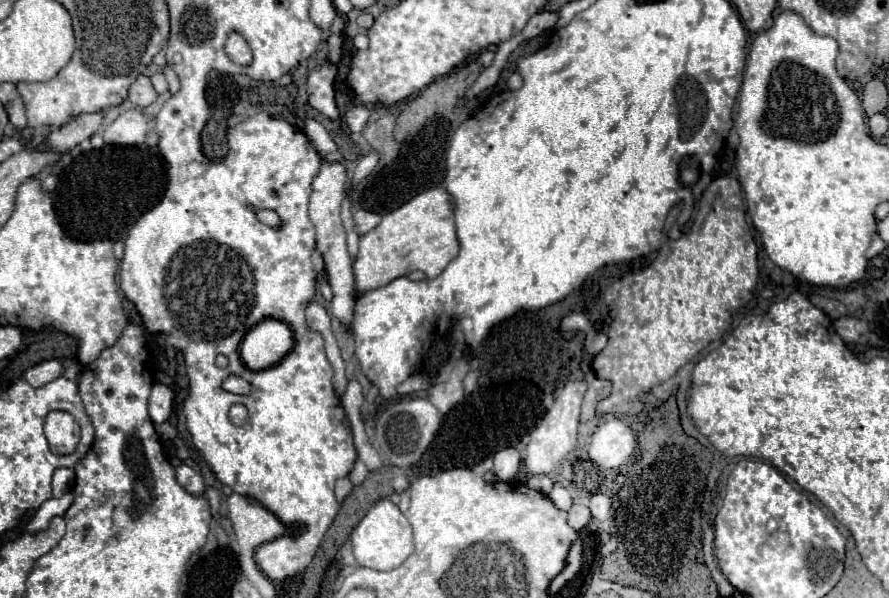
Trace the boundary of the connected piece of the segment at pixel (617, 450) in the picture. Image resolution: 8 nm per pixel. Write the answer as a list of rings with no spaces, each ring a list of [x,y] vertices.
[[[608,418],[598,424],[596,432],[590,438],[588,454],[590,460],[598,466],[620,468],[634,454],[636,438],[628,424],[620,418]]]

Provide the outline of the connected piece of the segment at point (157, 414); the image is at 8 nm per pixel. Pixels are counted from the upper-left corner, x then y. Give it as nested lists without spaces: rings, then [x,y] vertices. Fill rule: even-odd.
[[[154,384],[148,398],[148,412],[156,424],[162,424],[170,418],[172,412],[172,390],[164,384]]]

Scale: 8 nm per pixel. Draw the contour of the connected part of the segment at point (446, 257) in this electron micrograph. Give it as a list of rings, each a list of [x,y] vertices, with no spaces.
[[[442,186],[424,190],[398,210],[388,212],[372,232],[360,238],[358,258],[354,260],[356,290],[362,294],[386,286],[394,278],[408,276],[414,270],[424,272],[428,278],[436,278],[458,252],[460,244],[456,238],[452,196]]]

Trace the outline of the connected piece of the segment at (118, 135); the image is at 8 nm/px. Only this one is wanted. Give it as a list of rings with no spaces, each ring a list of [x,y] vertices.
[[[132,108],[132,110],[122,112],[104,130],[106,144],[134,146],[134,144],[144,144],[144,140],[146,140],[146,116],[140,108]]]

